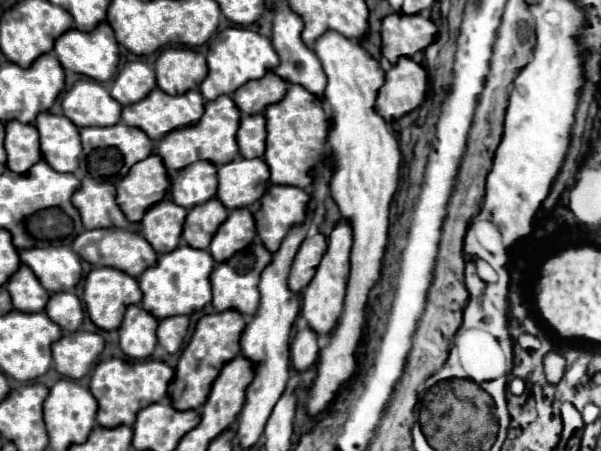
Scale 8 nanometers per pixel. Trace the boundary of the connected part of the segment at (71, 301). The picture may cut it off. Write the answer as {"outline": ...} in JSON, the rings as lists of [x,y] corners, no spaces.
{"outline":[[[53,293],[45,313],[51,321],[55,321],[65,333],[77,331],[83,323],[83,307],[77,295],[73,293]]]}

